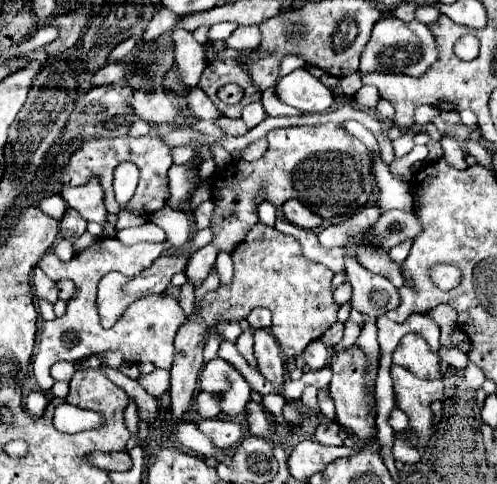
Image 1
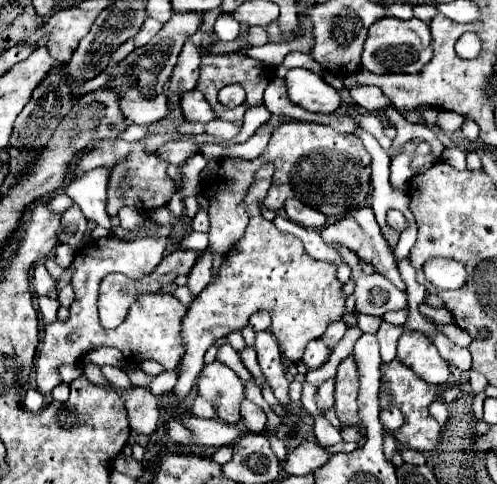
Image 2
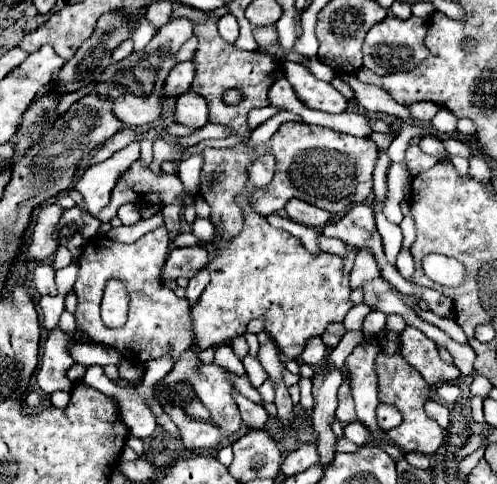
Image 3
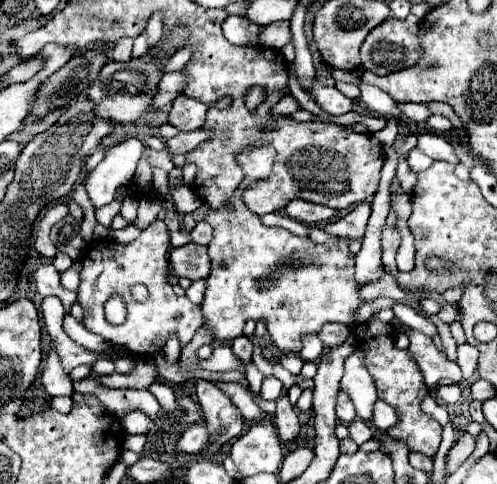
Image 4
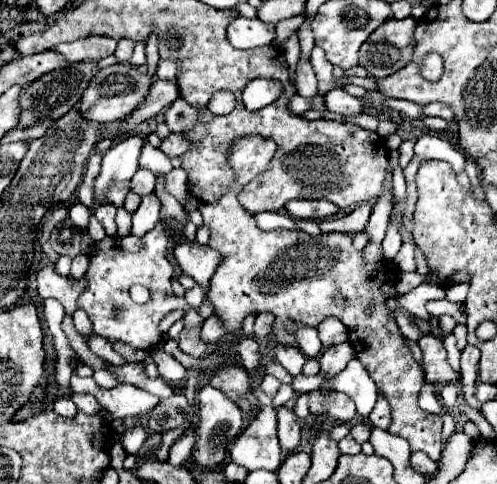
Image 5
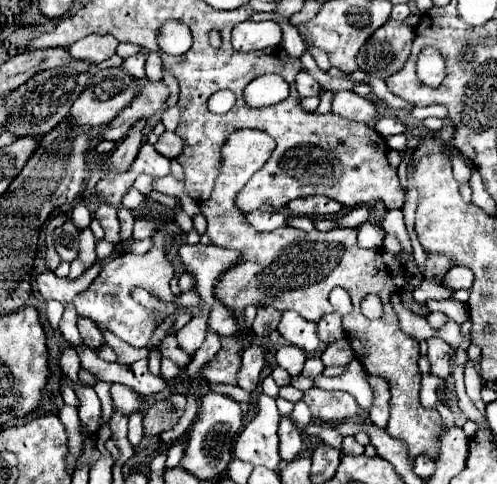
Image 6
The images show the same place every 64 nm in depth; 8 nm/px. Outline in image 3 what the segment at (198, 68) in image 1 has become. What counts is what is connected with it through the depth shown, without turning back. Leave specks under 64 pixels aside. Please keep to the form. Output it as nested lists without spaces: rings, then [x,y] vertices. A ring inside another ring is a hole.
[[[186,60],[186,62],[176,64],[164,82],[164,96],[180,96],[180,94],[188,92],[194,76],[196,76],[194,60]]]

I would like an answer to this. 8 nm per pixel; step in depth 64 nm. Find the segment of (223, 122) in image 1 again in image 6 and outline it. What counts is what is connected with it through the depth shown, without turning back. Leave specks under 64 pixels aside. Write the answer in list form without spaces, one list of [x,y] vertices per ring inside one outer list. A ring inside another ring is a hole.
[[[164,132],[154,146],[166,158],[176,158],[184,150],[184,140],[178,134],[174,134],[174,132]]]

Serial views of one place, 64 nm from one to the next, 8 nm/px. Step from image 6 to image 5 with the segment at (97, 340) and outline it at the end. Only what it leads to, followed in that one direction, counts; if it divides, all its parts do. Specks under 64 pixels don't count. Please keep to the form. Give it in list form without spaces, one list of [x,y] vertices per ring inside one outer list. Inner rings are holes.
[[[78,308],[78,310],[72,314],[72,318],[74,318],[74,326],[76,326],[76,330],[78,330],[82,336],[92,336],[92,334],[94,334],[92,328],[90,328],[90,324],[88,324],[88,316],[86,316],[84,310]]]

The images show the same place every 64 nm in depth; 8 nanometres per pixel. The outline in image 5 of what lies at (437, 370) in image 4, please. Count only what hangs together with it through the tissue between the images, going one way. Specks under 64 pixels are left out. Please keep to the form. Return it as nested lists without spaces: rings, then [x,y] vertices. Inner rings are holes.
[[[424,334],[418,340],[418,346],[422,350],[422,368],[426,374],[426,382],[430,382],[430,384],[458,382],[460,372],[454,372],[452,366],[448,364],[442,340],[434,338],[432,334]]]

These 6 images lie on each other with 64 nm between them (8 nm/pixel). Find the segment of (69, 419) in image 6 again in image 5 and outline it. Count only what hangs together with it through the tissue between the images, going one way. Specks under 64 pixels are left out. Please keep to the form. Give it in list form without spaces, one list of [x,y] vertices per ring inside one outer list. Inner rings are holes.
[[[60,396],[60,398],[56,398],[56,402],[54,402],[54,410],[60,414],[60,416],[64,416],[64,418],[72,418],[72,416],[76,416],[76,404],[72,402],[72,398],[64,398],[64,396]]]

